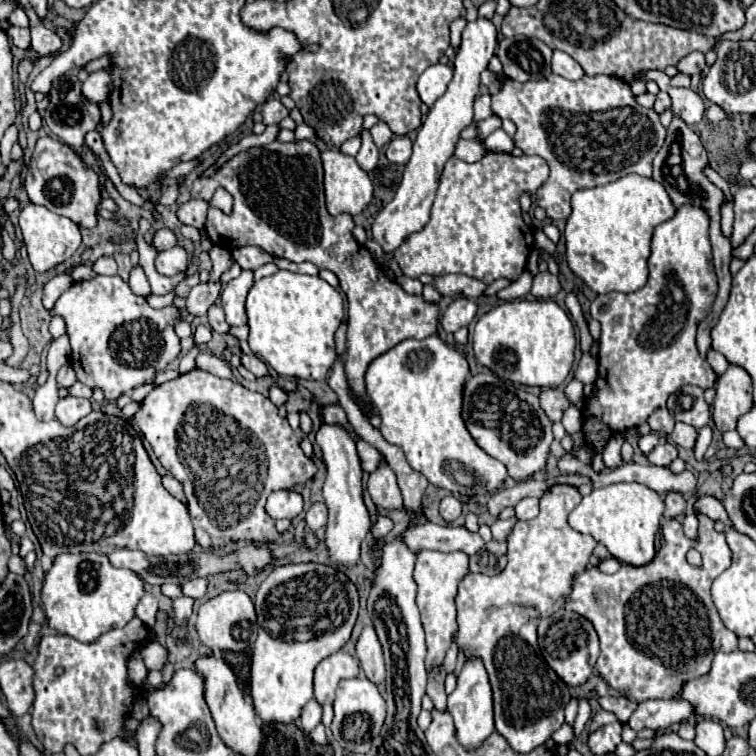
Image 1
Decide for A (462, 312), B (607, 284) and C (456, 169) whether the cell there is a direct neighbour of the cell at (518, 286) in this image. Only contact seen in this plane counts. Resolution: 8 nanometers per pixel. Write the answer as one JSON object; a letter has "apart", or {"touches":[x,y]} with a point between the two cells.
{"A":"apart","B":"apart","C":{"touches":[519,275]}}

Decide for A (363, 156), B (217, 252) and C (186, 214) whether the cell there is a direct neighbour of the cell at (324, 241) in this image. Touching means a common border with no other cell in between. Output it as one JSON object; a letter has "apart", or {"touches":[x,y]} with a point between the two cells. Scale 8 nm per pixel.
{"A":"apart","B":{"touches":[222,247]},"C":{"touches":[206,217]}}

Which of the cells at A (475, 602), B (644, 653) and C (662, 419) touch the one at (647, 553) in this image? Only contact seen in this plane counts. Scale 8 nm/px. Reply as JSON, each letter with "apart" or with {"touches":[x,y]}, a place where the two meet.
{"A":{"touches":[578,530]},"B":{"touches":[642,564]},"C":"apart"}

